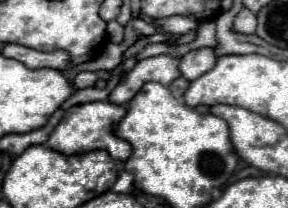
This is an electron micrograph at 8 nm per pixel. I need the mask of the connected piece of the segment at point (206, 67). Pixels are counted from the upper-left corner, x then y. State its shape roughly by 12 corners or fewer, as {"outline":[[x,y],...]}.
{"outline":[[211,47],[183,55],[179,69],[195,81],[217,61]]}

